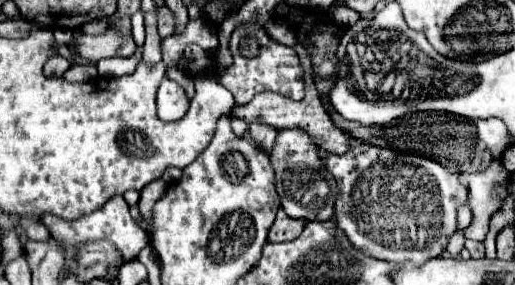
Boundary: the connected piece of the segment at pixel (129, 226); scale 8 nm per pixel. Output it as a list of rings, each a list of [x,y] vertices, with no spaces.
[[[114,195],[114,199],[110,199],[102,209],[78,219],[78,221],[64,221],[64,219],[56,219],[52,215],[46,215],[42,219],[42,223],[46,225],[46,229],[50,231],[52,239],[62,247],[66,259],[74,259],[78,255],[78,247],[84,243],[92,243],[92,241],[100,241],[106,239],[110,243],[114,243],[114,247],[118,249],[120,257],[124,263],[136,259],[136,255],[140,253],[140,249],[148,243],[148,237],[144,233],[144,229],[130,217],[128,213],[128,205],[124,201],[122,195]]]

